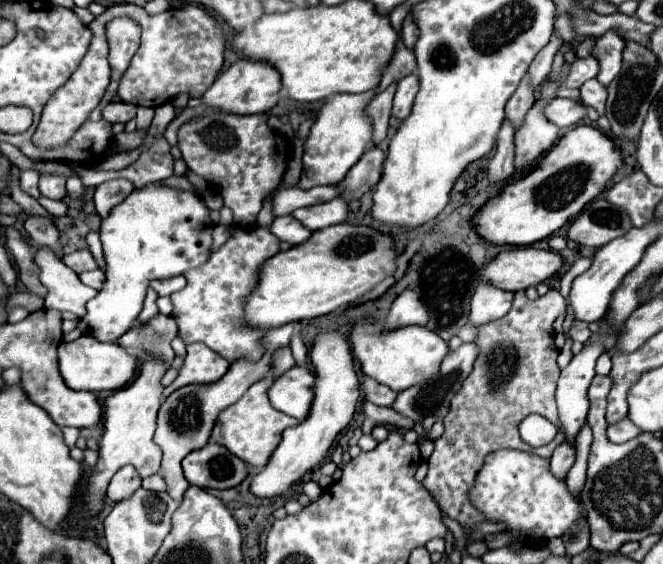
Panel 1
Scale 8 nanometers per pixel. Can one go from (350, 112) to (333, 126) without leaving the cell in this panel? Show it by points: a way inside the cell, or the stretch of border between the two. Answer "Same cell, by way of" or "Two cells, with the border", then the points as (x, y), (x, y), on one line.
Same cell, by way of (339, 131)

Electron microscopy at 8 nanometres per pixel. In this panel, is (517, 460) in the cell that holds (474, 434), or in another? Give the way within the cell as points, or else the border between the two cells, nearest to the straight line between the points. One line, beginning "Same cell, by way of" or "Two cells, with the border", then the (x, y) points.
Two cells, with the border (475, 481), (478, 471), (484, 464), (484, 459), (490, 453), (500, 449), (519, 449), (528, 453), (535, 453), (540, 457), (550, 460)

